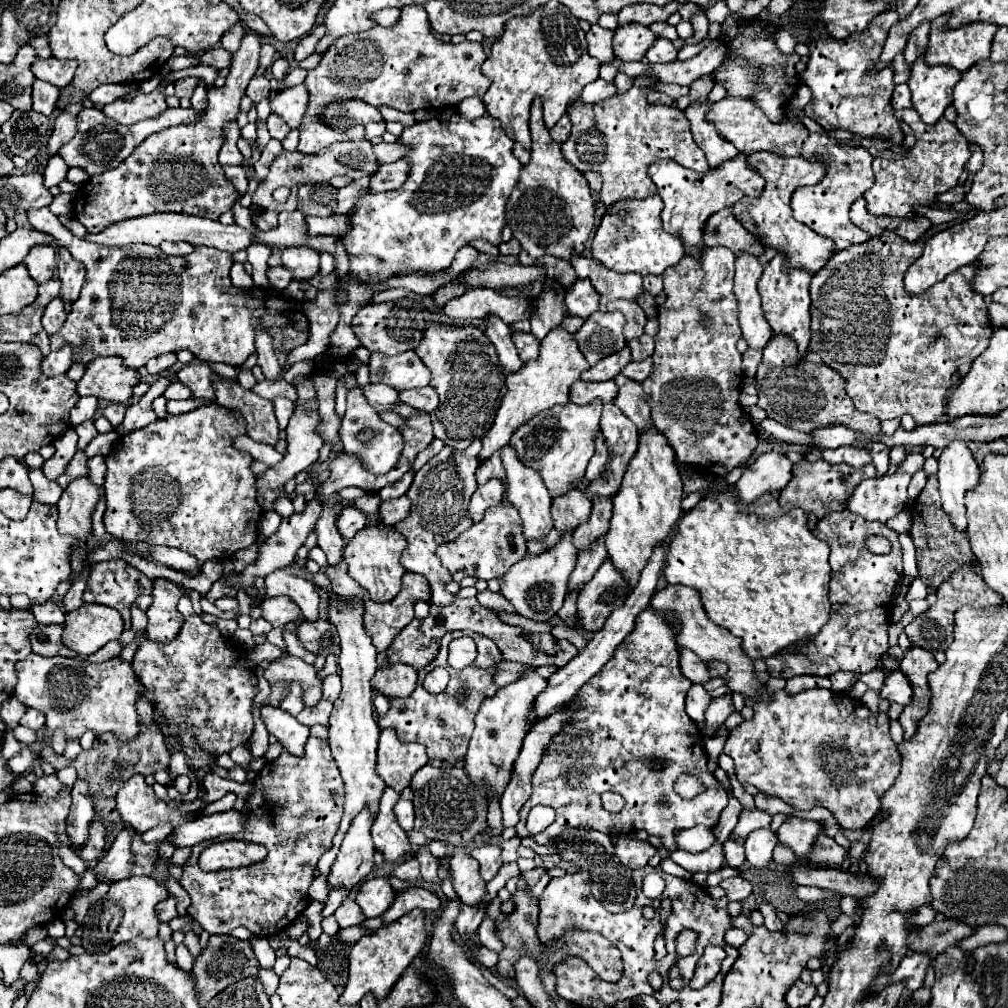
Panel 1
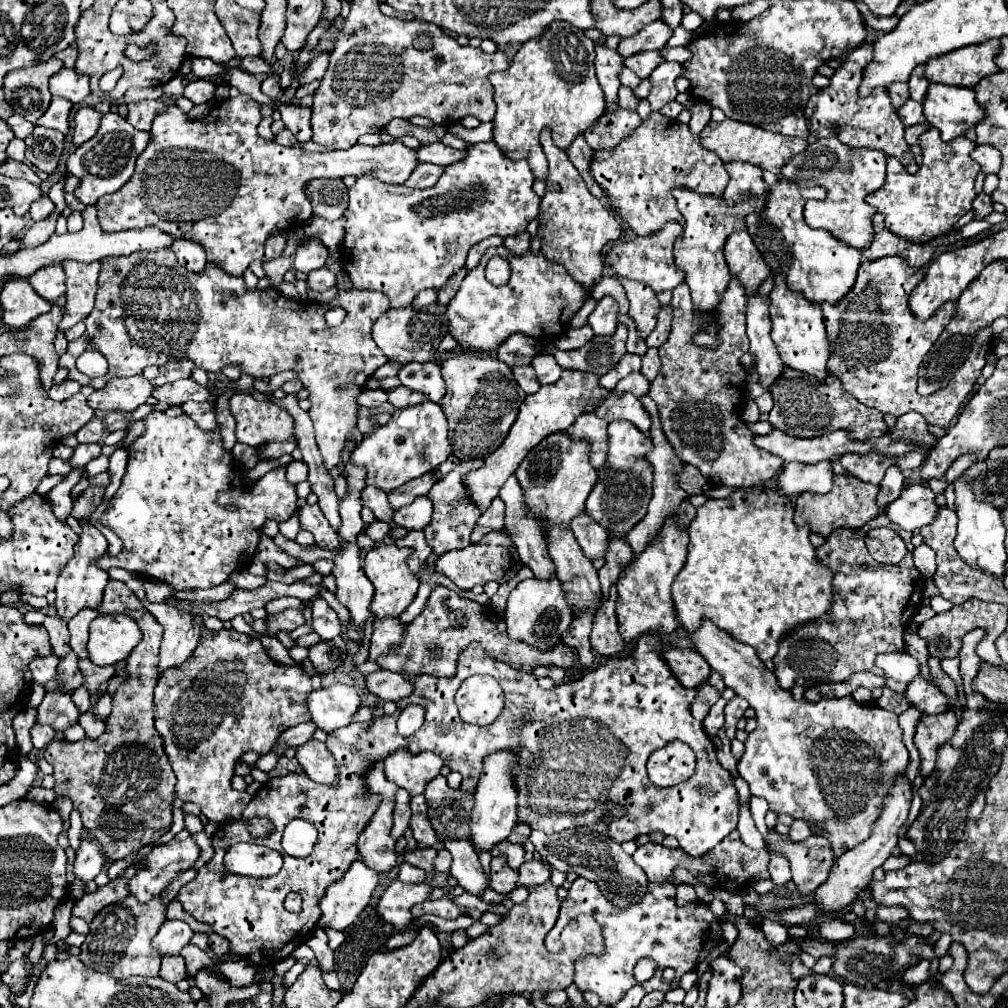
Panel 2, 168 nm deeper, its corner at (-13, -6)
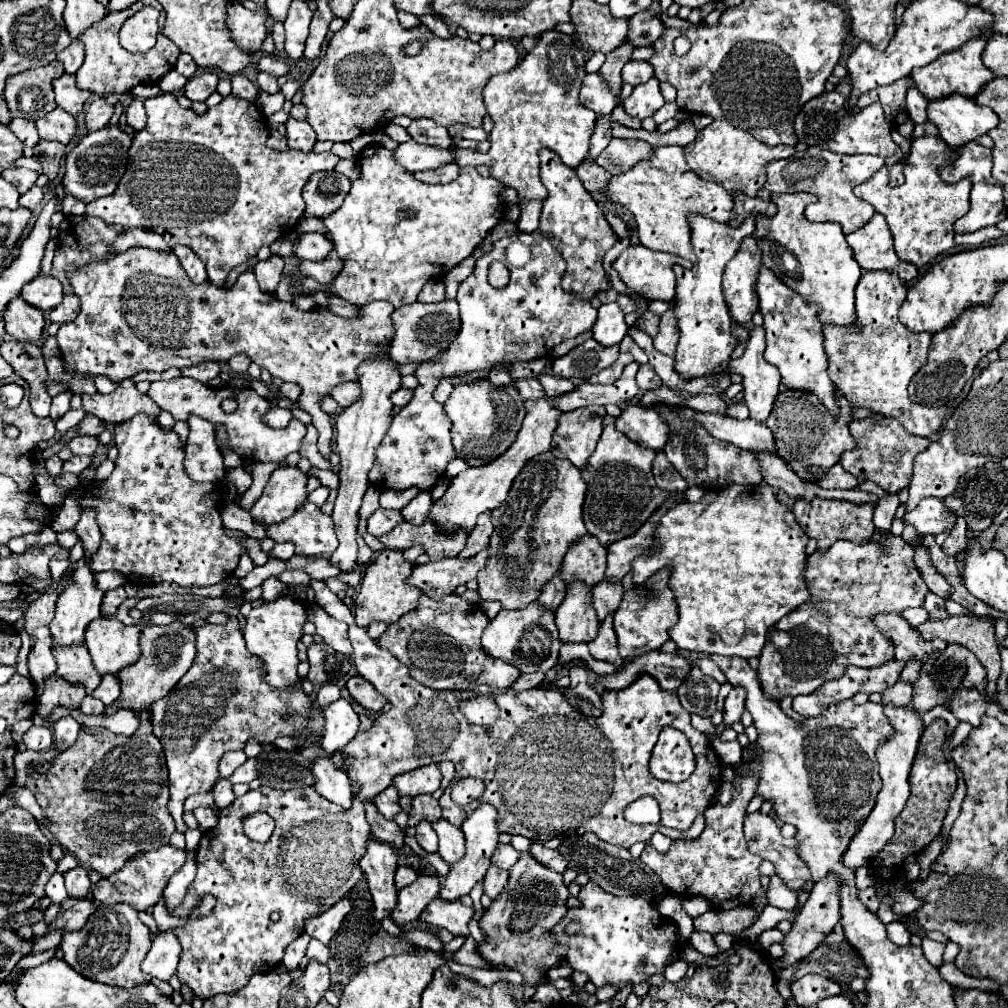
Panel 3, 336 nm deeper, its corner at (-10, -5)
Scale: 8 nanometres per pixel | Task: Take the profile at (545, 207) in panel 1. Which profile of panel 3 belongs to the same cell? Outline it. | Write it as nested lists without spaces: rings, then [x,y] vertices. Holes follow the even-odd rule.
[[[550,149],[540,151],[540,179],[548,189],[548,197],[542,205],[538,229],[544,237],[548,237],[548,241],[552,241],[552,245],[562,253],[562,259],[566,261],[562,287],[572,291],[576,297],[590,301],[596,291],[608,289],[608,277],[602,267],[602,259],[606,251],[618,241],[618,237],[600,211],[598,203],[578,181],[574,169],[566,167]]]

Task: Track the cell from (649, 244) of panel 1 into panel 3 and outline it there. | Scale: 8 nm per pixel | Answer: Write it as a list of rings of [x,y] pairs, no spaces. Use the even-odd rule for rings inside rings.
[[[630,245],[628,249],[624,249],[620,253],[620,257],[612,263],[612,267],[618,271],[620,279],[636,293],[644,295],[648,301],[654,299],[662,299],[662,301],[672,301],[674,299],[674,287],[676,287],[676,275],[672,271],[672,267],[680,263],[685,268],[690,269],[693,263],[682,257],[676,257],[672,253],[660,253],[660,251],[652,251],[644,245]]]

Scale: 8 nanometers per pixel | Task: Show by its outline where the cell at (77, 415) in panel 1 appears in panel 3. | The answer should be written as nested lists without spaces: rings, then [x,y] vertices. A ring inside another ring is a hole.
[[[76,435],[68,447],[72,449],[74,455],[94,455],[98,449],[98,439],[96,437],[88,437],[88,435]]]

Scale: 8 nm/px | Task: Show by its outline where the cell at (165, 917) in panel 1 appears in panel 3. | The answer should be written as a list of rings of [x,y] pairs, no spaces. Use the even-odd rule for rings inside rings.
[[[164,931],[152,937],[152,947],[142,961],[144,973],[168,981],[176,973],[176,965],[180,961],[180,941],[176,941],[176,933]]]

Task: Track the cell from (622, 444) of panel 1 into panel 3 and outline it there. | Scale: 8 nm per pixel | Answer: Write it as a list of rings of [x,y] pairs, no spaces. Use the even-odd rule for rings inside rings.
[[[604,419],[604,433],[598,441],[596,451],[588,459],[588,465],[582,469],[582,477],[588,483],[586,501],[584,501],[584,525],[590,535],[608,547],[614,541],[620,541],[638,531],[638,527],[664,503],[668,493],[656,487],[652,475],[652,461],[656,457],[654,449],[644,449],[624,437],[614,427],[614,419]]]

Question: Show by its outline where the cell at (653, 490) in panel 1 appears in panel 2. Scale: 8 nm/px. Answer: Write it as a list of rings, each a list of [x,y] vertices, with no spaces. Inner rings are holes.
[[[669,518],[665,526],[661,528],[659,536],[645,548],[643,554],[639,554],[623,572],[623,576],[617,582],[617,622],[619,622],[619,634],[629,644],[639,634],[645,632],[661,632],[671,634],[675,632],[677,618],[675,618],[675,606],[671,598],[671,584],[679,570],[685,566],[687,560],[687,528],[677,528],[677,518]]]

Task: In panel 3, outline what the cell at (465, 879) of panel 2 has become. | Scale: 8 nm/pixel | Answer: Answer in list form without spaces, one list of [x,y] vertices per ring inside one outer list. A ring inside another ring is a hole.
[[[446,819],[434,823],[432,827],[434,827],[434,831],[438,833],[438,839],[440,839],[438,853],[442,855],[442,859],[448,865],[454,865],[456,861],[460,861],[464,857],[464,849],[466,849],[464,833],[460,831],[460,827],[452,827]]]

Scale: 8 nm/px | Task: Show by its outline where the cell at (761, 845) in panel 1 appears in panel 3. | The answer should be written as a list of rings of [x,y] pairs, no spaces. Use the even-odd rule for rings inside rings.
[[[770,875],[770,887],[766,891],[768,897],[768,905],[778,907],[778,909],[794,909],[796,907],[796,893],[790,891],[784,881],[780,881],[780,877]]]

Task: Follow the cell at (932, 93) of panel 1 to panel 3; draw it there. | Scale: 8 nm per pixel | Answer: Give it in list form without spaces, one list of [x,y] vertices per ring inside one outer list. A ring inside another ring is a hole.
[[[948,95],[940,101],[928,101],[928,121],[932,121],[940,137],[950,147],[962,147],[970,139],[988,133],[998,125],[998,117],[992,109],[976,105],[974,99],[960,95]]]

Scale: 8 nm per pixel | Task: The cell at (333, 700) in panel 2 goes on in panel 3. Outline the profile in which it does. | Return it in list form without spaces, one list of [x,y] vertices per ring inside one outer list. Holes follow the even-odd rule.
[[[340,697],[338,701],[320,707],[324,715],[324,737],[322,737],[322,749],[332,755],[334,751],[342,749],[358,731],[358,715],[352,709],[350,701]]]

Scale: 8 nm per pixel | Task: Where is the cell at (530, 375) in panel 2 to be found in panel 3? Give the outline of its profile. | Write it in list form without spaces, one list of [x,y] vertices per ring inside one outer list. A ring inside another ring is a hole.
[[[532,377],[516,379],[514,381],[514,387],[520,391],[522,399],[540,399],[540,397],[544,397],[544,389],[542,389],[540,381],[538,379],[532,379]]]

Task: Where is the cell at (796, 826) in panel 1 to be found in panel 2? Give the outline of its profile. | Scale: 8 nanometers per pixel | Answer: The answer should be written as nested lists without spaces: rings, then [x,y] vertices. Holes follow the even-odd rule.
[[[795,820],[793,824],[791,824],[791,830],[789,830],[789,836],[793,838],[793,840],[803,840],[803,838],[807,838],[809,836],[809,828],[807,828],[807,822],[803,822],[803,820]]]

